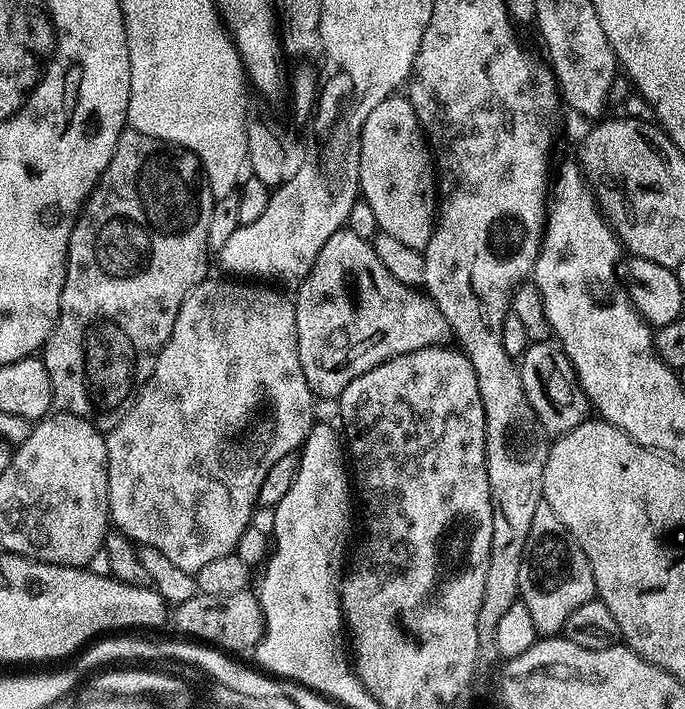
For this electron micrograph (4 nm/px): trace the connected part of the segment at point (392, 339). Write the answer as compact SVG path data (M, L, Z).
M355 230L338 231L328 239L299 288L300 293L294 296L298 358L302 362L302 374L306 374L306 382L316 398L338 398L354 378L366 374L374 366L419 348L443 345L447 341L444 339L450 336L446 318L436 303L423 291L398 282L398 278L382 266L382 258L378 258L375 247Z

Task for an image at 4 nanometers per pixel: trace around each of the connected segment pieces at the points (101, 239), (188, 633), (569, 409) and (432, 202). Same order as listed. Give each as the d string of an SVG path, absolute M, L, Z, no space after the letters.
M125 130L120 133L120 141L116 144L112 161L100 175L100 183L88 193L84 207L80 210L80 216L76 219L74 230L70 234L68 269L62 286L60 316L56 319L56 329L42 349L42 359L52 383L52 402L60 412L68 412L71 416L83 416L93 422L99 421L99 416L108 416L116 411L119 413L135 397L140 385L145 384L152 376L156 355L170 338L170 330L174 330L174 318L178 318L178 310L182 302L209 275L208 235L213 201L212 188L208 184L208 177L204 175L204 167L201 166L199 158L188 148L166 144L158 138L150 138L141 132Z
M245 590L229 596L206 596L197 594L175 605L174 620L176 628L188 638L195 638L205 645L215 646L218 649L227 649L232 654L242 654L247 650L255 649L264 634L264 616L260 612L260 602L251 591Z
M529 343L524 355L519 357L518 367L526 398L549 437L562 436L589 419L588 395L580 387L580 379L576 376L574 366L559 343Z
M393 94L378 102L378 106L370 110L370 118L366 118L360 128L360 191L362 200L374 212L380 232L390 234L390 238L398 238L402 246L422 250L428 245L438 215L438 176L420 120L407 95Z

